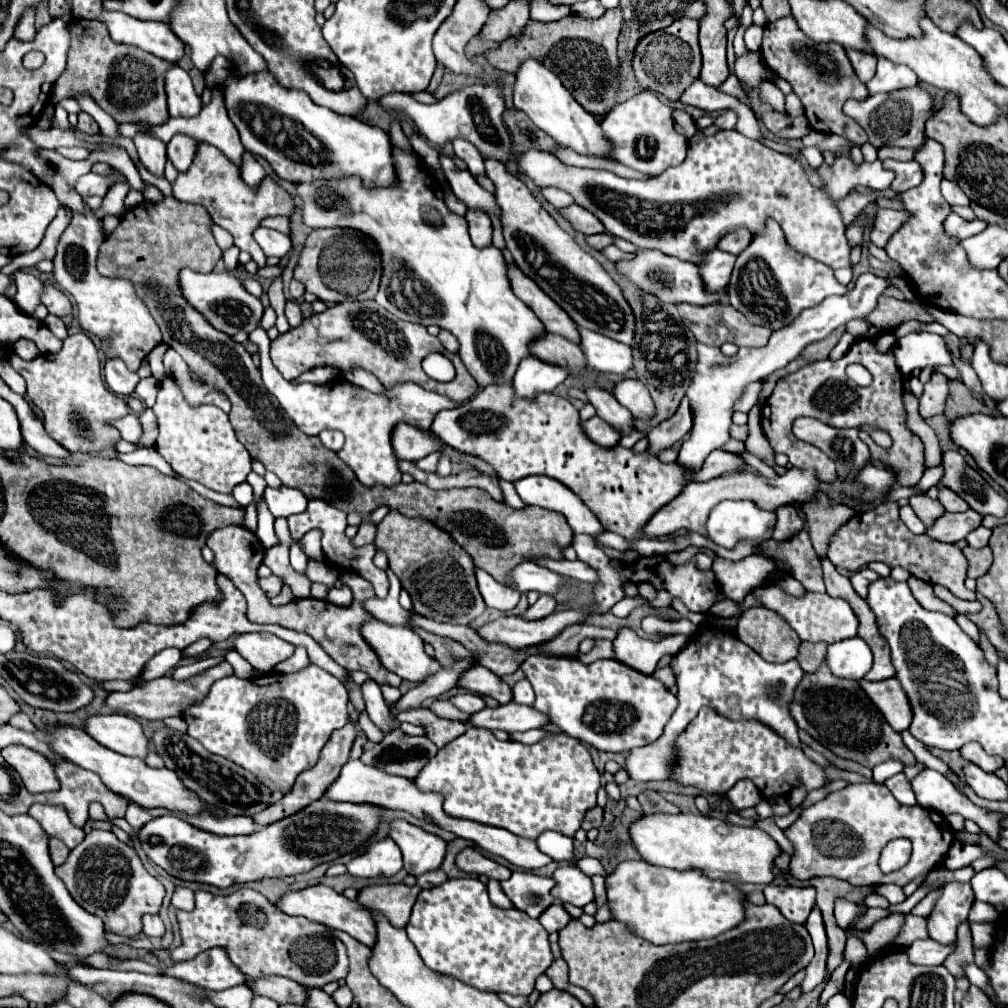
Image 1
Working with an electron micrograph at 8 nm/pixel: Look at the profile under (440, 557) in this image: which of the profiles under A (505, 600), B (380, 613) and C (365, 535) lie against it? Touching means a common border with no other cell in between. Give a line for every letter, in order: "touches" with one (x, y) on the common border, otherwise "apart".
A: touches (479, 591)
B: touches (396, 577)
C: touches (375, 533)

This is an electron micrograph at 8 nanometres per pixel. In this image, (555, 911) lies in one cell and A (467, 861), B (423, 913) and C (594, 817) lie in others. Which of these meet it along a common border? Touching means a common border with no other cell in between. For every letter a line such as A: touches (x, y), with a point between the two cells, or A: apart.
A: apart
B: touches (542, 926)
C: apart

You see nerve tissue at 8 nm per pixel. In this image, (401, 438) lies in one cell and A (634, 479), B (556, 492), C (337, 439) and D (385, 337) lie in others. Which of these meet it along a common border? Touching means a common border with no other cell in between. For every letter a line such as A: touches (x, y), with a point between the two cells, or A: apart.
A: touches (437, 436)
B: apart
C: apart
D: apart

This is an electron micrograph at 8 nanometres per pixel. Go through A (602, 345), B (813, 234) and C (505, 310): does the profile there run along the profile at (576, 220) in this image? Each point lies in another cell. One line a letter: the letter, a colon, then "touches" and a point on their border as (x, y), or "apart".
A: apart
B: touches (592, 213)
C: apart

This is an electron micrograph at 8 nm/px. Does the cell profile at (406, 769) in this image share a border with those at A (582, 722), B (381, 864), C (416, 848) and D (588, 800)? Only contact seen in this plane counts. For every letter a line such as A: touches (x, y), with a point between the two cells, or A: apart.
A: apart
B: apart
C: apart
D: touches (426, 764)

